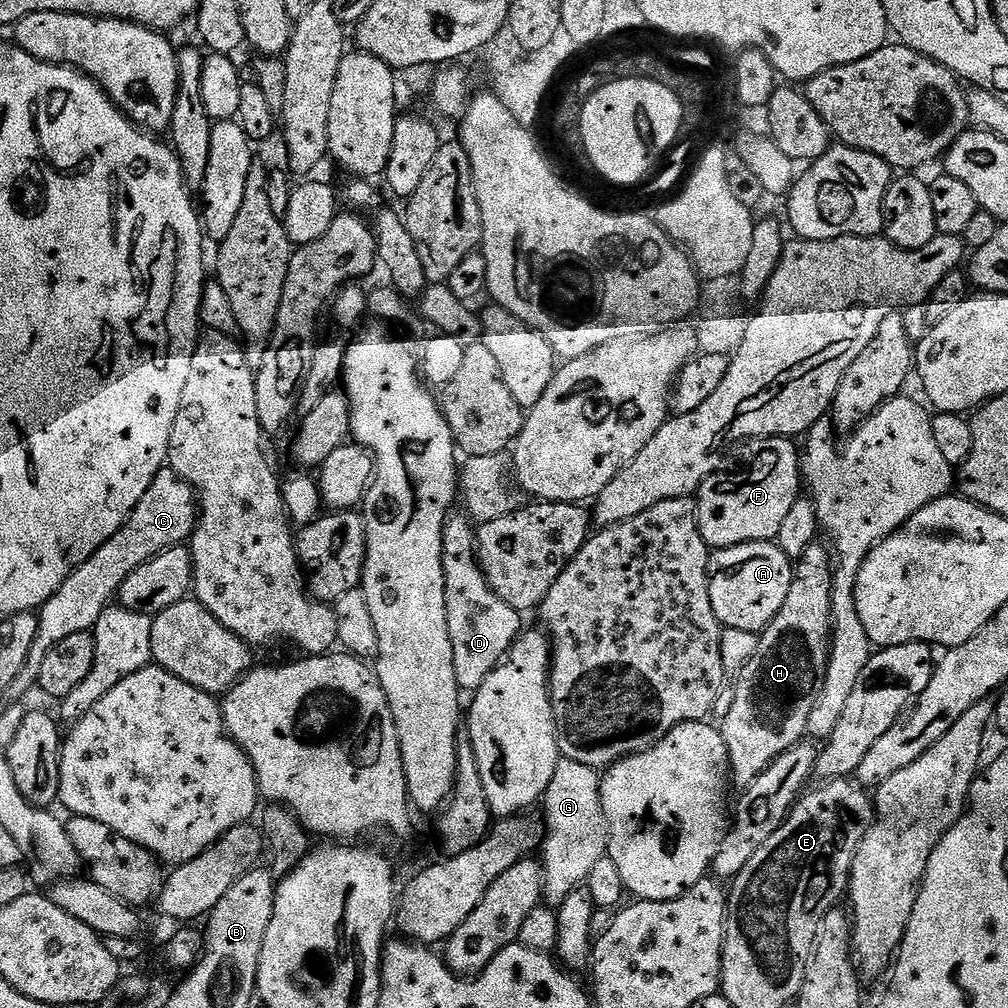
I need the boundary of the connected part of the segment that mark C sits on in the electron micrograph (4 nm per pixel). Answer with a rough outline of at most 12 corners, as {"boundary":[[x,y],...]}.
{"boundary":[[161,468],[114,538],[40,607],[7,699],[50,649],[92,632],[122,582],[191,541],[196,493]]}

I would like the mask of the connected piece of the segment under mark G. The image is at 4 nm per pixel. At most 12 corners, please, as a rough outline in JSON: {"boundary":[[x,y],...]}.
{"boundary":[[561,758],[544,791],[543,899],[608,855],[601,773]]}

